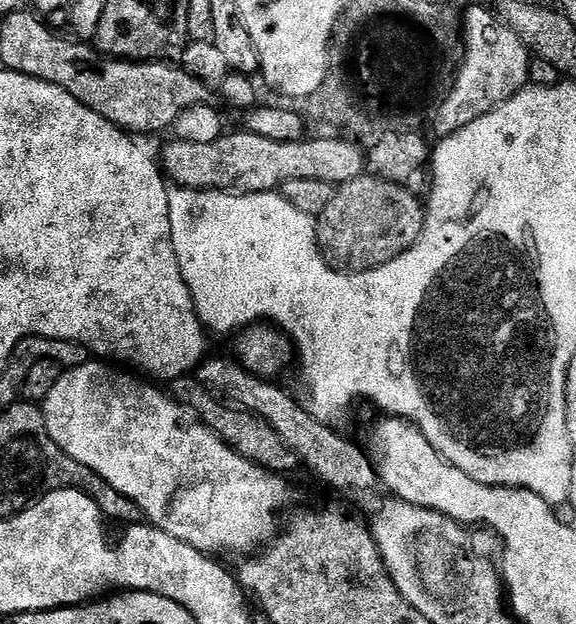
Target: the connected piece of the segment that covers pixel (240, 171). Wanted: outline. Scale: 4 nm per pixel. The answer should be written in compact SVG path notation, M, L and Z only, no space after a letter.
M244 130L233 132L230 136L229 133L222 134L215 142L183 142L180 138L173 138L159 155L159 167L176 187L238 194L271 192L280 189L283 182L291 182L291 178L307 178L310 182L340 186L366 175L367 156L363 148L361 152L359 145L352 144L349 138L325 137L322 134L316 138L275 142Z

